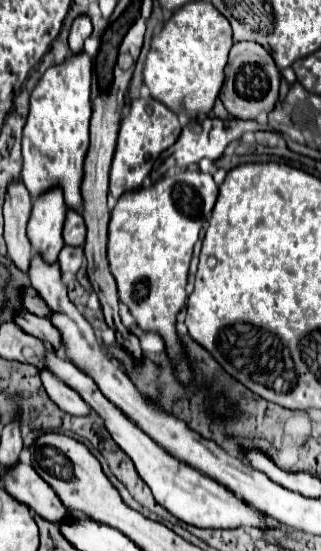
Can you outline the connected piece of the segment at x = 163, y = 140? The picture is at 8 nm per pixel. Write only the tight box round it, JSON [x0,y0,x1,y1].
[111,98,181,198]

